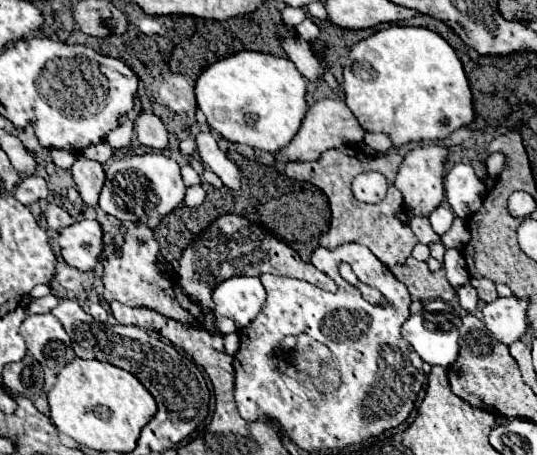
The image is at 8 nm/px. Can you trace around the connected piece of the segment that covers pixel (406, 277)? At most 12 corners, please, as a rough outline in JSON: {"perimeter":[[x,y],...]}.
{"perimeter":[[410,257],[390,269],[412,301],[451,301],[455,291],[443,268],[428,271]]}

